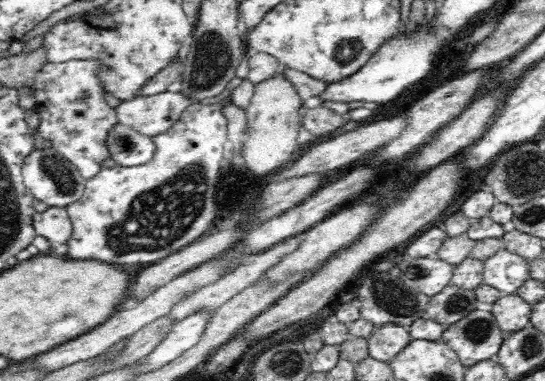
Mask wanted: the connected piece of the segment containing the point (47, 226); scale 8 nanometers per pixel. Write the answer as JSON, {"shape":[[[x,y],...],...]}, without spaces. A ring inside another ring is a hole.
{"shape":[[[48,207],[43,213],[33,215],[33,226],[39,236],[47,238],[53,245],[63,245],[71,237],[73,224],[67,208]]]}

